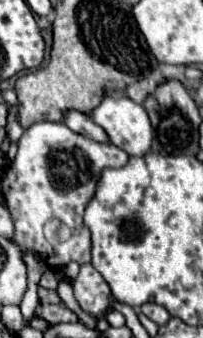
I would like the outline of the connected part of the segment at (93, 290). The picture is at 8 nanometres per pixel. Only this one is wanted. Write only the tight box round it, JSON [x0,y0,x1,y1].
[73,263,113,317]

